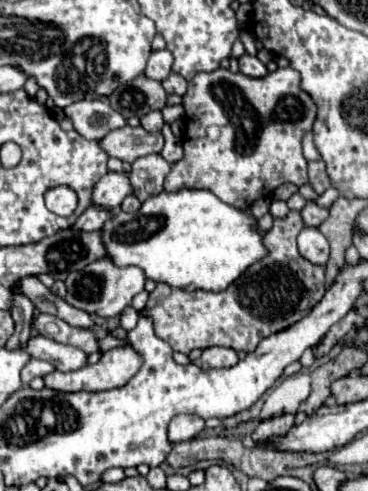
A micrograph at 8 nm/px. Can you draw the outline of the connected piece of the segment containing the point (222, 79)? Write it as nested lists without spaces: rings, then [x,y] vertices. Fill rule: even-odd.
[[[218,68],[214,72],[200,72],[188,82],[188,90],[182,100],[184,106],[184,156],[172,164],[166,178],[164,190],[178,192],[182,188],[204,188],[212,190],[222,202],[236,208],[250,208],[254,200],[270,196],[280,184],[292,182],[302,186],[308,182],[308,162],[302,156],[302,138],[312,130],[316,118],[316,104],[300,88],[300,74],[292,68],[278,68],[268,72],[264,78],[244,76],[240,72],[230,72]],[[218,126],[218,140],[208,138],[208,128]]]

